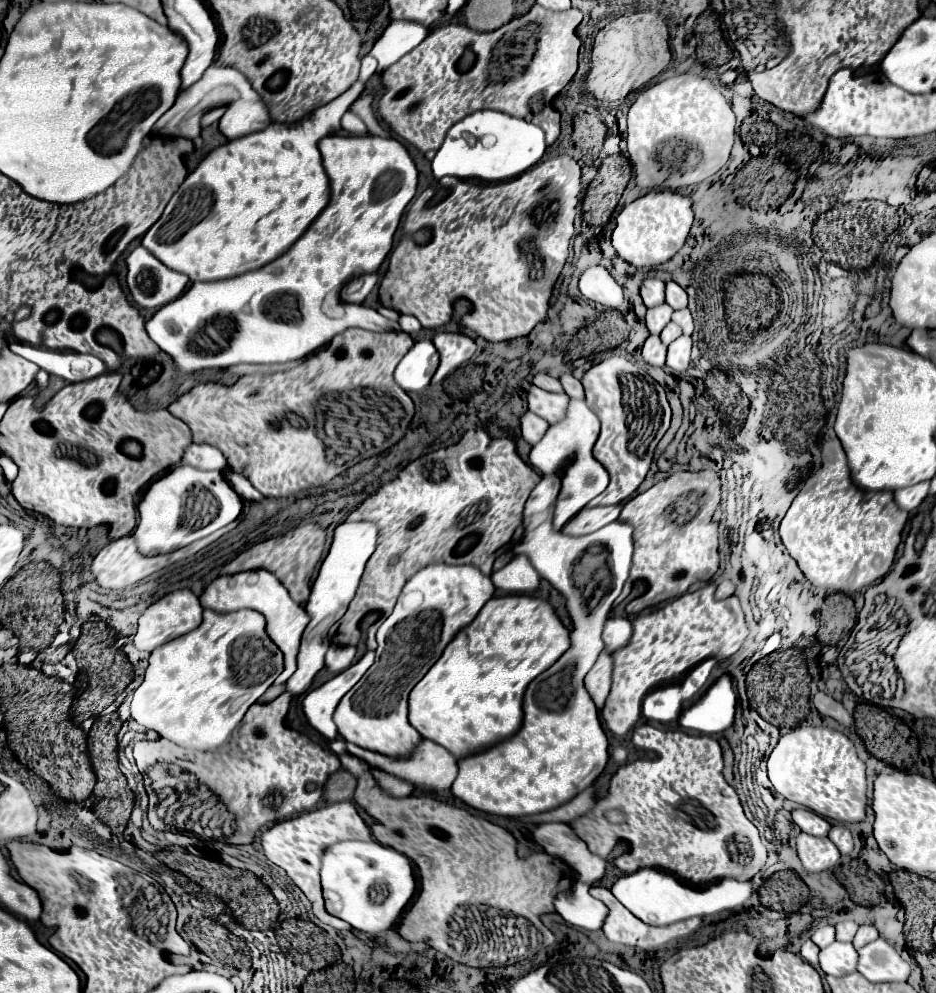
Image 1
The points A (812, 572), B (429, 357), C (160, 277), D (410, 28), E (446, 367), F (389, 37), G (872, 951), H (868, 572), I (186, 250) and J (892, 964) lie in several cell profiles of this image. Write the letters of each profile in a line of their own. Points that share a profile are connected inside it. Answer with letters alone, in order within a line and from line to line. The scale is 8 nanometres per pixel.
A H
B
C
D F
E
G J
I

